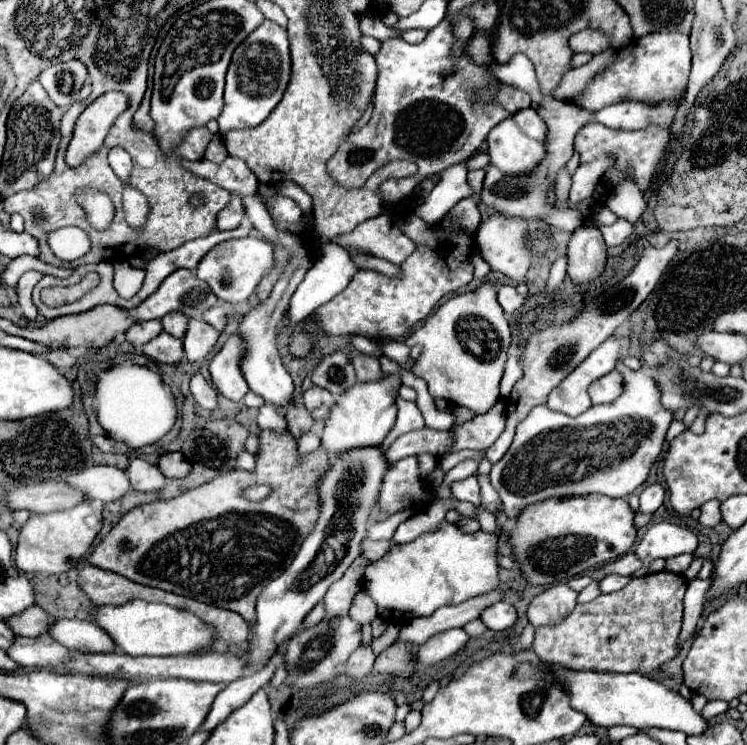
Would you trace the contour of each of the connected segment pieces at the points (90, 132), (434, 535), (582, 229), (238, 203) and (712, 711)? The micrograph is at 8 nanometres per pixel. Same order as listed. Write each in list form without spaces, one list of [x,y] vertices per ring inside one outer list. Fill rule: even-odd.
[[[108,92],[96,98],[78,118],[78,130],[68,145],[66,162],[70,166],[78,166],[86,156],[96,152],[106,138],[106,132],[114,124],[114,120],[126,110],[128,96],[124,92]]]
[[[504,510],[498,512],[496,524],[498,528],[494,534],[484,530],[462,534],[458,526],[444,520],[436,532],[422,534],[408,544],[396,544],[392,546],[392,552],[388,552],[378,562],[372,562],[364,574],[364,590],[378,604],[380,612],[410,612],[410,618],[430,616],[442,606],[484,596],[498,586],[496,542],[506,524]]]
[[[594,224],[578,226],[568,242],[568,276],[574,284],[590,282],[604,272],[606,242]]]
[[[232,194],[230,198],[230,204],[218,214],[218,224],[216,228],[220,230],[230,230],[230,228],[236,228],[240,224],[240,220],[244,218],[244,204],[242,204],[242,196],[238,194]]]
[[[712,700],[709,701],[702,710],[702,716],[709,720],[712,716],[716,716],[716,714],[722,714],[722,712],[726,712],[729,709],[729,703],[724,700]]]

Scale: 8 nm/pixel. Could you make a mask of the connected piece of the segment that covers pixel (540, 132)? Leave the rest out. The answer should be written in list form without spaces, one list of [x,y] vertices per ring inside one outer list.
[[[526,108],[526,110],[522,110],[522,112],[516,112],[516,114],[514,114],[514,122],[518,124],[518,128],[520,128],[526,136],[530,136],[530,138],[534,138],[534,140],[538,140],[538,142],[544,142],[544,140],[546,140],[548,126],[544,124],[544,120],[538,116],[538,112],[536,112],[534,108]]]

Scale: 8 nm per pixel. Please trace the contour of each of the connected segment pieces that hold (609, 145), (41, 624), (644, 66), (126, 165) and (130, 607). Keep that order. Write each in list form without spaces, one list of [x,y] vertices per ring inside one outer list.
[[[588,124],[576,134],[576,150],[580,152],[580,162],[590,162],[600,154],[612,152],[616,156],[616,166],[614,166],[614,170],[606,172],[604,184],[614,186],[620,180],[620,170],[626,166],[632,166],[634,178],[636,178],[640,190],[644,192],[649,187],[667,152],[668,140],[670,140],[670,130],[666,130],[666,128],[650,126],[646,130],[630,132],[630,130],[614,130],[614,128],[608,128],[604,124]]]
[[[30,606],[20,614],[4,618],[4,622],[12,628],[16,636],[40,636],[48,630],[48,626],[54,622],[52,616],[48,616],[42,608]]]
[[[678,32],[668,34],[650,34],[642,36],[642,40],[632,40],[630,46],[618,50],[614,64],[594,78],[594,84],[586,90],[586,96],[574,100],[574,104],[586,110],[602,110],[608,104],[616,104],[622,100],[644,100],[644,102],[660,102],[676,98],[688,84],[690,74],[690,46],[688,36]]]
[[[112,148],[110,154],[108,154],[108,162],[110,162],[112,170],[116,172],[116,176],[126,182],[128,176],[130,176],[130,170],[132,170],[130,154],[126,150],[122,150],[122,148]]]
[[[130,600],[122,606],[92,606],[90,620],[100,626],[116,644],[116,648],[128,656],[174,656],[198,652],[204,646],[212,646],[212,628],[198,616],[178,610],[166,604],[154,604],[144,600]]]

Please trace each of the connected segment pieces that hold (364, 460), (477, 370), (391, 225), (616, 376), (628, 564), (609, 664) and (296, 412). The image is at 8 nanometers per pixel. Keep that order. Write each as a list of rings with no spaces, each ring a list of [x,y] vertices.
[[[374,446],[342,452],[328,462],[330,468],[318,482],[320,518],[314,530],[306,536],[286,572],[272,580],[256,600],[256,626],[252,628],[252,640],[248,646],[248,670],[266,664],[276,648],[290,640],[304,616],[324,598],[330,584],[340,580],[352,560],[360,554],[370,514],[378,504],[388,460],[380,446]]]
[[[484,282],[470,294],[456,294],[446,300],[422,328],[406,338],[406,344],[422,346],[412,366],[414,376],[428,384],[434,400],[446,400],[466,406],[476,414],[486,414],[500,400],[500,380],[510,346],[510,328],[500,304],[496,302],[496,286]]]
[[[382,212],[380,216],[362,222],[354,232],[336,236],[334,242],[344,248],[364,250],[392,264],[402,264],[416,248],[416,244],[400,232],[390,212]]]
[[[612,370],[610,374],[598,378],[588,388],[588,394],[590,394],[590,400],[594,406],[614,402],[622,392],[624,392],[624,378],[618,370]]]
[[[626,554],[622,558],[618,558],[616,562],[606,564],[604,568],[600,568],[594,574],[594,580],[602,580],[602,576],[606,574],[620,574],[620,576],[632,576],[634,572],[638,572],[642,566],[642,562],[636,558],[636,554]]]
[[[656,572],[656,574],[646,574],[646,576],[640,576],[640,578],[632,578],[622,590],[618,592],[612,592],[612,594],[602,594],[598,596],[596,600],[588,602],[588,604],[578,604],[560,624],[556,626],[540,626],[534,634],[534,652],[544,660],[544,662],[554,662],[554,664],[562,664],[562,666],[568,666],[572,670],[586,670],[586,668],[594,668],[594,670],[614,670],[614,672],[646,672],[646,674],[652,674],[656,676],[658,674],[658,668],[672,660],[676,654],[678,654],[678,648],[674,646],[674,650],[666,650],[666,626],[668,626],[668,620],[670,620],[670,632],[672,628],[676,628],[678,624],[678,632],[680,632],[680,624],[682,624],[682,598],[684,598],[684,592],[686,592],[686,584],[688,580],[682,576],[682,574],[674,574],[674,572]]]
[[[296,400],[288,406],[286,420],[288,429],[296,440],[300,438],[302,433],[316,428],[319,437],[323,434],[323,423],[315,421],[305,406]]]

